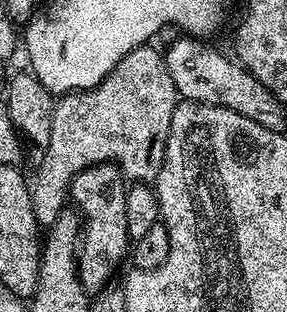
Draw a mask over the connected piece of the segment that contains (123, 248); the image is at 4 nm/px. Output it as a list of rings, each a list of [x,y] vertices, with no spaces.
[[[112,162],[93,164],[73,178],[68,195],[73,196],[76,211],[83,217],[83,235],[79,241],[77,271],[82,285],[89,290],[100,290],[110,283],[113,271],[121,259],[131,252],[131,239],[127,230],[127,181],[121,169]]]

